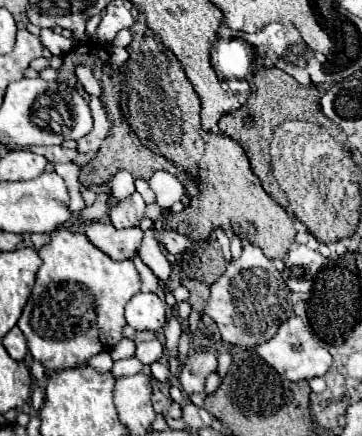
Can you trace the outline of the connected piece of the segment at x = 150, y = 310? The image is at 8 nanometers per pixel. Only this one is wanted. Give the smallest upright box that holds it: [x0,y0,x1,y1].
[126,292,166,332]

